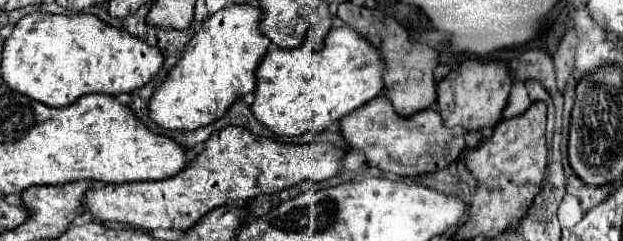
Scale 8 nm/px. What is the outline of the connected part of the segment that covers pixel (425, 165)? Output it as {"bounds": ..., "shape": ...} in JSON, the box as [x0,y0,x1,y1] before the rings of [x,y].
{"bounds":[341,94,465,176],"shape":[[[385,94],[373,98],[353,114],[341,120],[341,132],[351,148],[359,148],[367,154],[369,166],[397,176],[417,176],[423,172],[435,172],[451,166],[465,150],[465,134],[461,128],[447,128],[441,114],[435,110],[423,110],[413,116],[399,116]]]}

